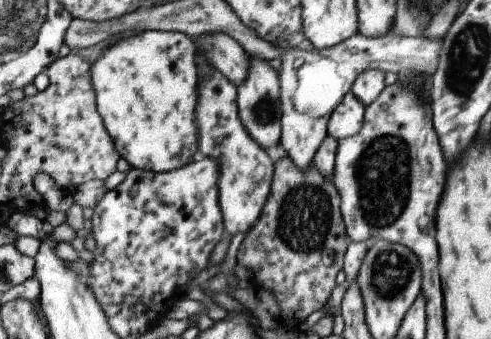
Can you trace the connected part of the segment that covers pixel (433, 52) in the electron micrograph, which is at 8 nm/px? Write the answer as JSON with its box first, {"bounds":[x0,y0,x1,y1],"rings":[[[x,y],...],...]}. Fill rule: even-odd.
{"bounds":[276,31,441,169],"rings":[[[390,31],[381,37],[370,38],[356,32],[333,47],[310,52],[297,51],[291,42],[279,41],[276,46],[283,50],[283,55],[279,57],[281,66],[277,70],[281,108],[279,144],[294,166],[306,169],[327,135],[330,113],[340,104],[358,74],[366,69],[378,69],[383,73],[387,70],[394,72],[398,76],[404,73],[430,76],[439,59],[441,39],[396,36]]]}

